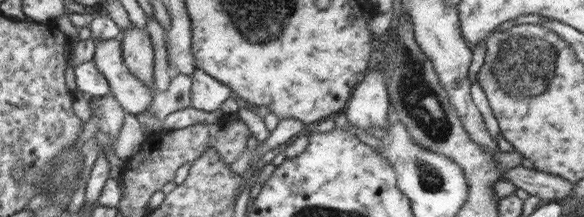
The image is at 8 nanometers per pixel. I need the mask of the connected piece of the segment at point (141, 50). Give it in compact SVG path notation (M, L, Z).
M132 25L129 30L123 31L123 34L123 64L139 83L143 83L153 92L153 50L145 28L140 31Z

